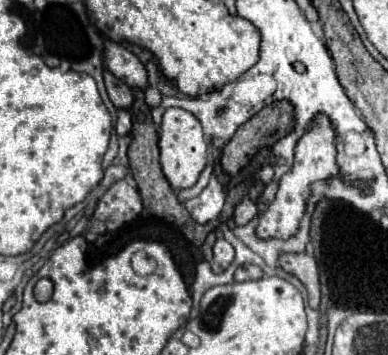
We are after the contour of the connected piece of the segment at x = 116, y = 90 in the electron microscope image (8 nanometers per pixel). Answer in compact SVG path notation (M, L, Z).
M108 70L104 72L104 82L106 82L106 90L108 90L108 96L110 96L112 104L118 110L130 110L130 106L134 104L134 92L132 92L132 88L128 88L124 82L120 82Z

